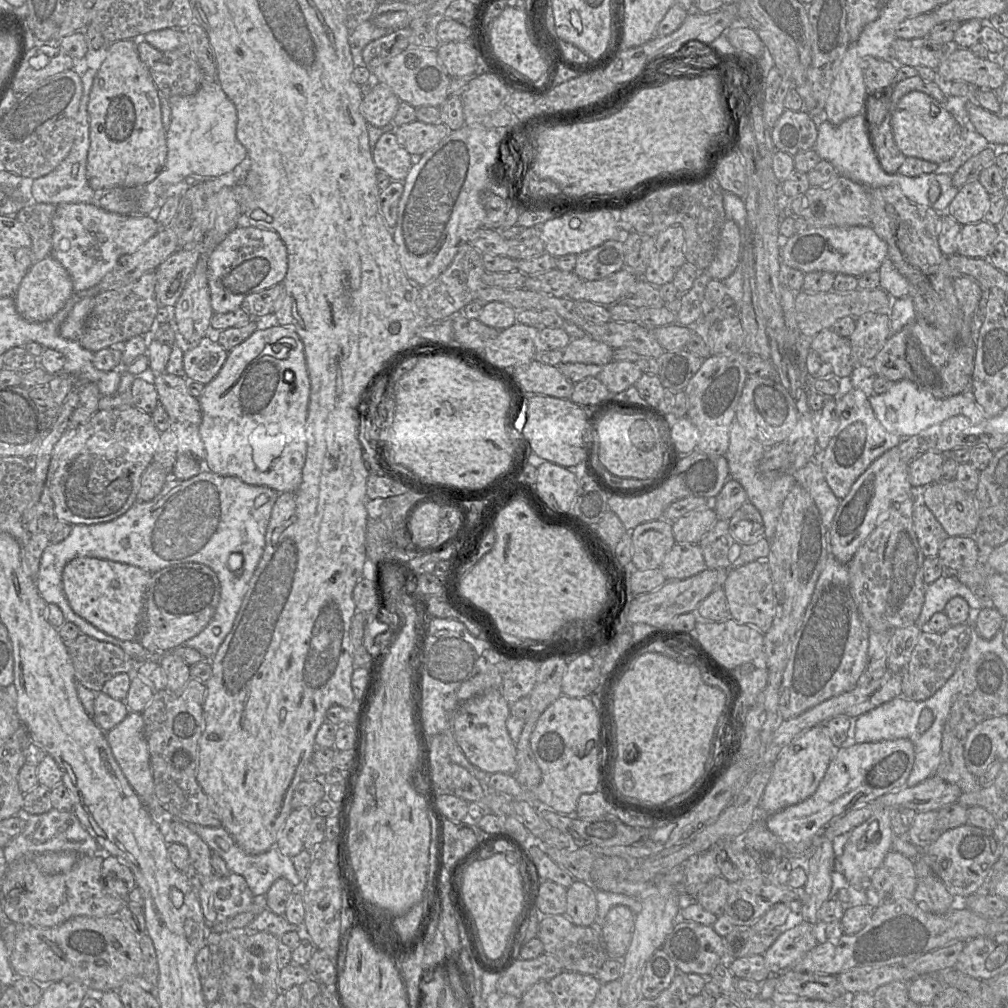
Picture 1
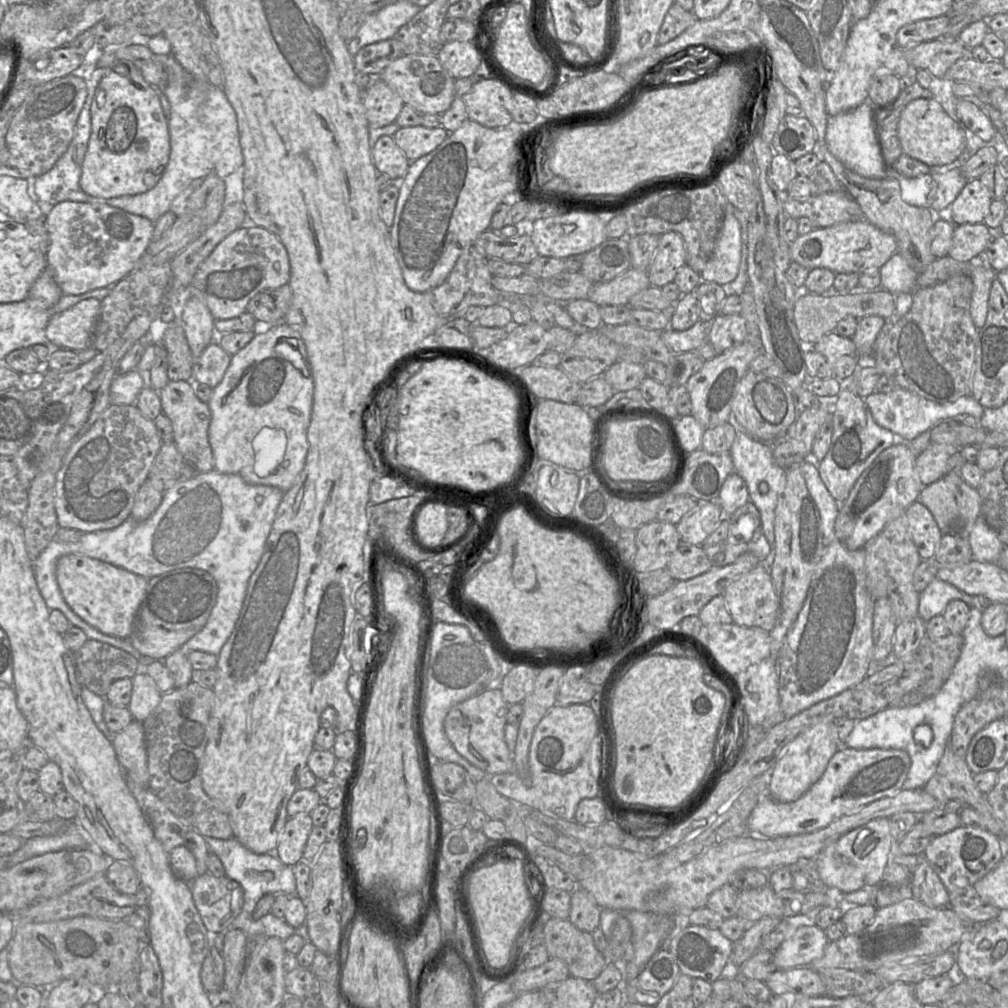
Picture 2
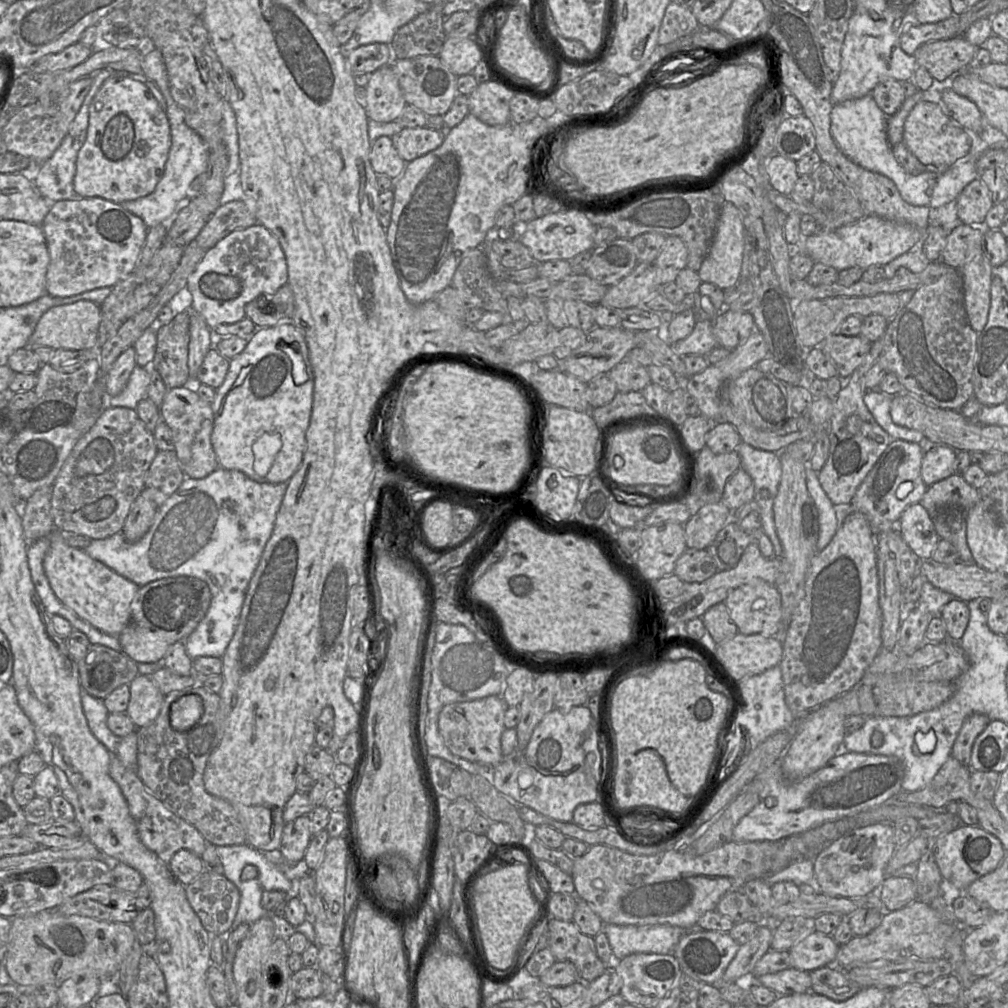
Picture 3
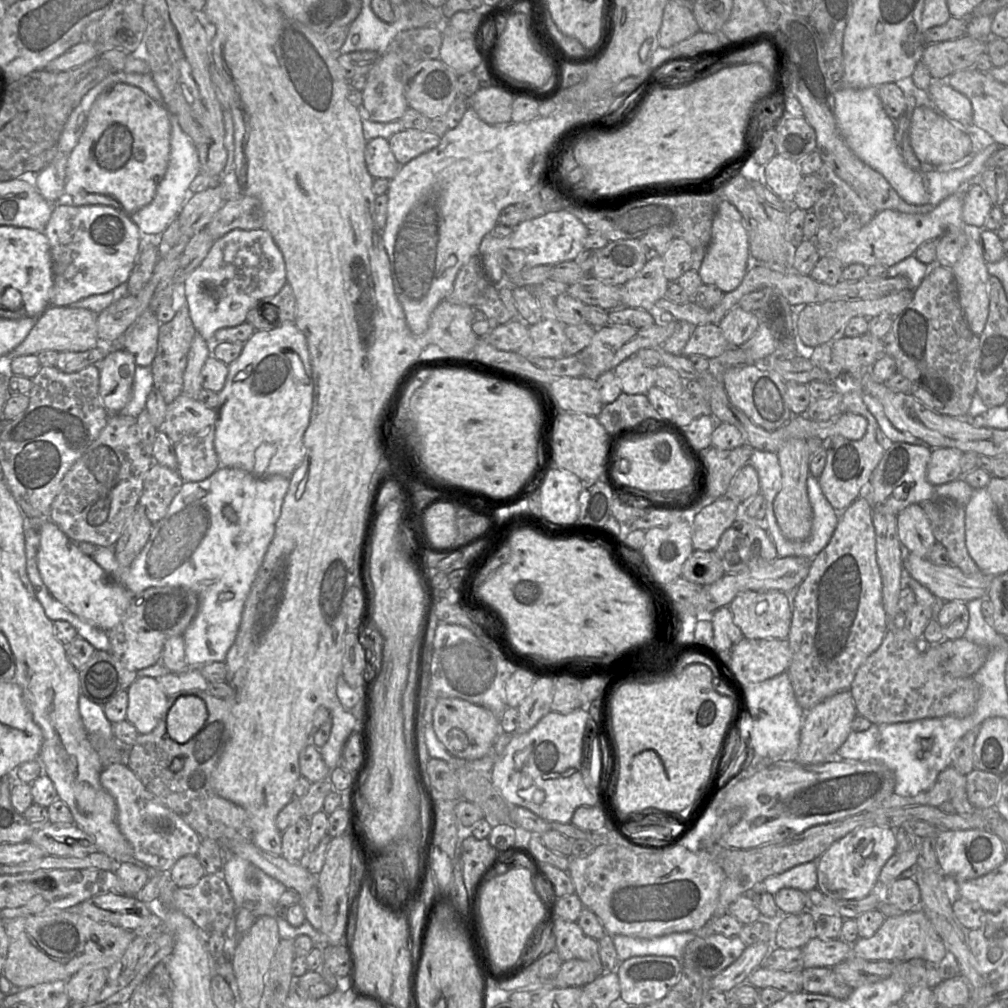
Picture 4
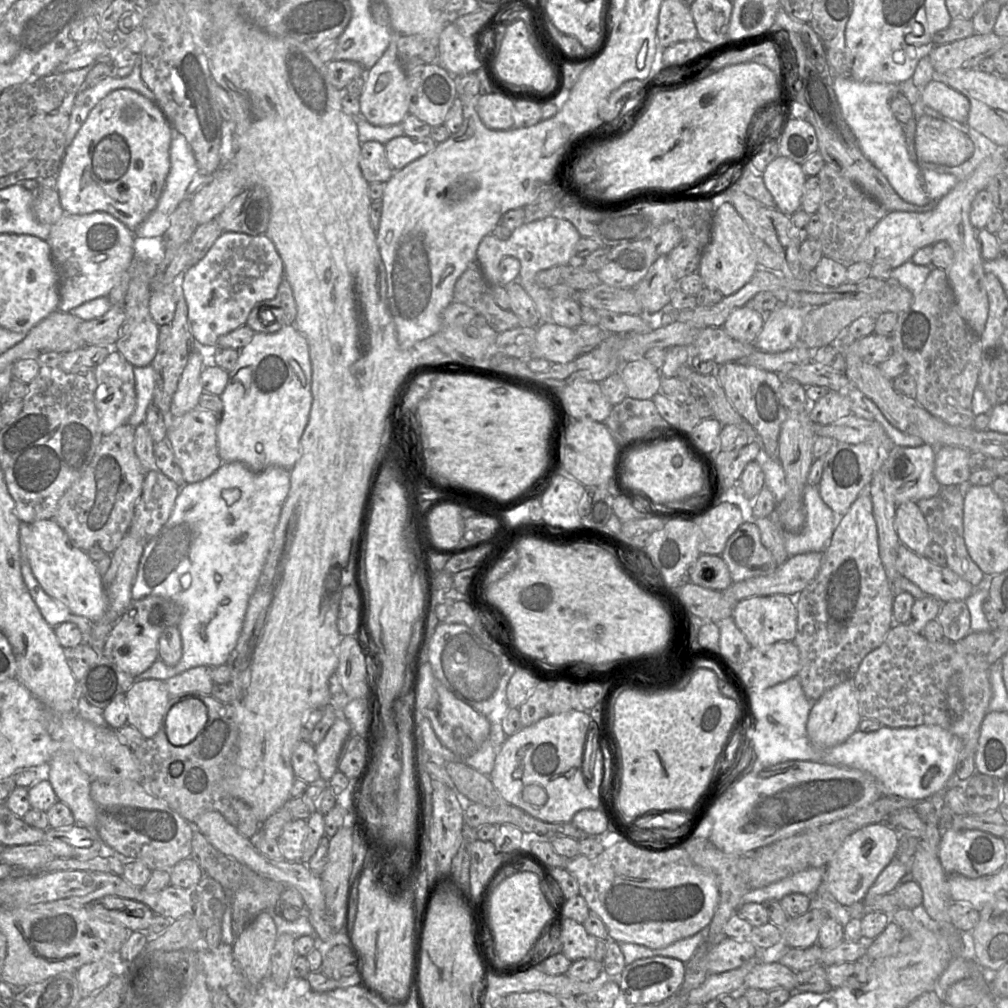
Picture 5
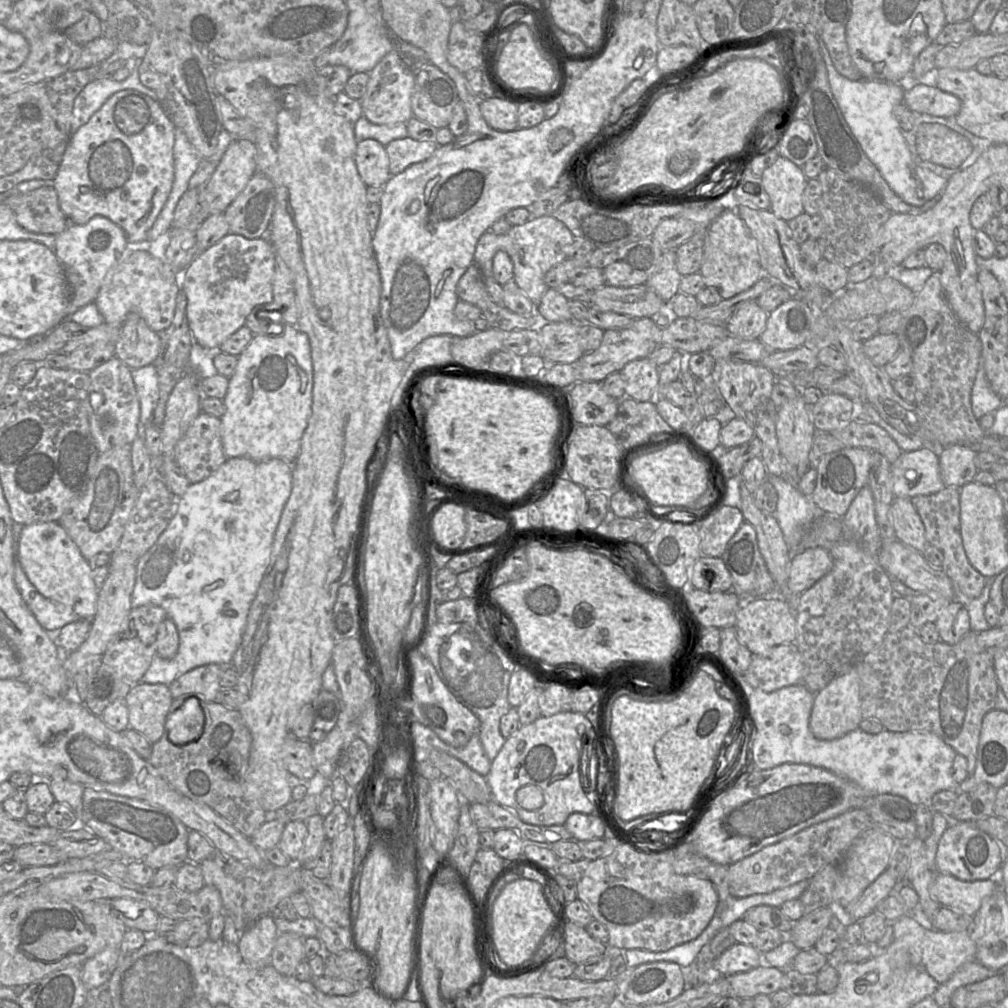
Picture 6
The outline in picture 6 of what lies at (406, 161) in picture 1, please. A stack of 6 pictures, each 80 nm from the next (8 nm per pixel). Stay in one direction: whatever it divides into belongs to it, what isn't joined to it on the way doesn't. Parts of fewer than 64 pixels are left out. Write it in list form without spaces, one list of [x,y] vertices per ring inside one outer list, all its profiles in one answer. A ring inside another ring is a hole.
[[[368,138],[357,142],[354,160],[366,186],[384,186],[391,176],[385,146],[375,139]]]

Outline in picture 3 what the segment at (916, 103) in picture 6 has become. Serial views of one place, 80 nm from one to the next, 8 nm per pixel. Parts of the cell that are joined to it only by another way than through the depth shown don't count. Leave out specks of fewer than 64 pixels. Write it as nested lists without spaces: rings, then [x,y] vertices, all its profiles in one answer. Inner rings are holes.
[[[946,89],[942,93],[942,100],[952,113],[952,117],[962,126],[981,132],[984,129],[984,117],[977,105],[970,99]]]

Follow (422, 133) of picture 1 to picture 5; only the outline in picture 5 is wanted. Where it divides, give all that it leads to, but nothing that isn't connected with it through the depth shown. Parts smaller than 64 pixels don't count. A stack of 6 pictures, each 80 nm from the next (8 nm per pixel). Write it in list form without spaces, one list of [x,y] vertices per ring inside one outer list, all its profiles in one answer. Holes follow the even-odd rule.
[[[430,135],[424,137],[398,136],[385,144],[386,158],[394,172],[426,155],[436,147],[436,144]]]

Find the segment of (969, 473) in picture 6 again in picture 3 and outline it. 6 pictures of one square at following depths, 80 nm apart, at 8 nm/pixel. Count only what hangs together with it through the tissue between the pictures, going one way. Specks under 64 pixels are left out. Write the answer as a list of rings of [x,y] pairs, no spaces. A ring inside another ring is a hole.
[[[946,445],[925,447],[921,476],[926,486],[931,486],[956,473],[956,454],[957,451]]]

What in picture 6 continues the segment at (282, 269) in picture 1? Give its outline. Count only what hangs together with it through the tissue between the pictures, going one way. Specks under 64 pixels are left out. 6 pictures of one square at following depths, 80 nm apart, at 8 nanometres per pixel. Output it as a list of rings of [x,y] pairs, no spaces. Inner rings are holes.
[[[229,233],[200,253],[187,267],[182,290],[187,297],[187,318],[194,340],[206,348],[219,348],[233,333],[243,327],[252,309],[273,300],[275,250],[267,237],[247,239]]]

